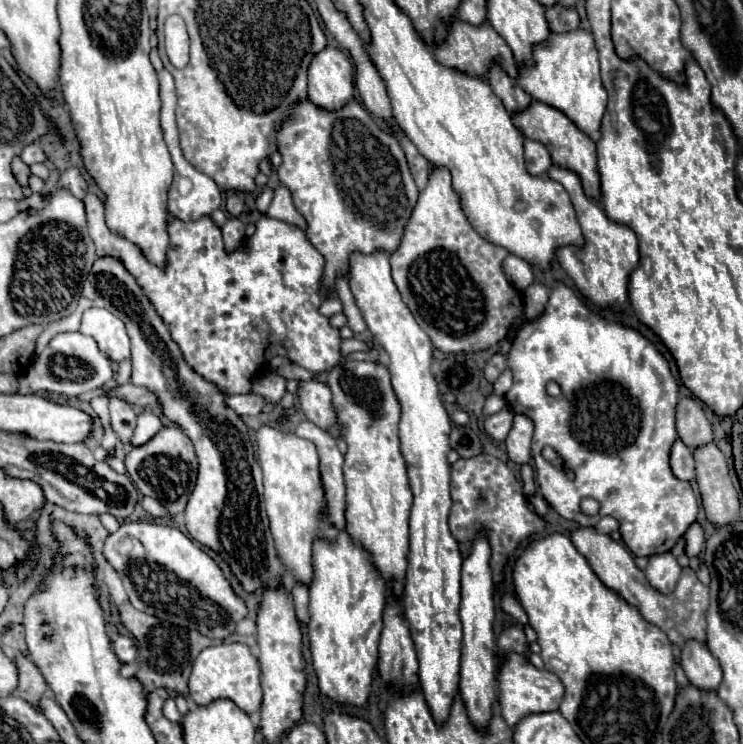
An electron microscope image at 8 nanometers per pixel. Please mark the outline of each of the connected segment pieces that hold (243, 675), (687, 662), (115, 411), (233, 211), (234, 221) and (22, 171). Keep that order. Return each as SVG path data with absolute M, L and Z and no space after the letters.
M218 644L204 648L192 664L190 674L190 698L204 706L216 698L232 698L236 706L240 706L246 714L260 710L262 704L262 688L260 688L260 666L256 656L246 644Z
M686 640L682 646L680 664L694 686L704 686L706 690L718 690L722 668L706 644L698 640Z
M114 398L110 402L110 416L112 416L112 430L116 432L116 436L124 444L130 444L136 428L136 414L132 410L132 404L128 404L122 398Z
M232 194L226 200L226 210L230 216L238 216L244 210L244 198L240 194Z
M228 218L226 224L222 226L222 234L224 234L224 244L226 244L226 250L234 250L240 240L244 238L244 224L238 220L238 218Z
M16 156L12 160L12 172L14 172L14 178L18 180L20 186L28 186L28 176L30 176L30 168Z

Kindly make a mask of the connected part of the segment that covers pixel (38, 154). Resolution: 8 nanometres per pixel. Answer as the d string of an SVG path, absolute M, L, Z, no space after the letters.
M28 144L28 146L22 150L20 158L22 158L26 164L36 164L36 162L44 162L44 160L46 160L46 156L44 156L44 152L42 152L42 148L40 148L38 144Z

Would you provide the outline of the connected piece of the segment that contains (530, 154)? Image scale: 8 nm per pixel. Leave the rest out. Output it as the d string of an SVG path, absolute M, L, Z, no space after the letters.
M524 138L524 162L530 176L542 176L544 170L548 170L552 164L552 158L542 142Z

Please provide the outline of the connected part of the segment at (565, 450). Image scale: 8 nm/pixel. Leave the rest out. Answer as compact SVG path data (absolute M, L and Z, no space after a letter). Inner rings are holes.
M554 282L544 312L538 318L528 320L516 332L510 354L494 354L488 360L484 368L486 380L494 382L504 368L510 368L514 374L514 384L506 392L506 402L514 412L528 416L536 426L532 456L540 492L548 504L560 516L574 520L580 526L590 526L594 516L582 514L580 502L584 498L594 498L600 502L598 516L614 516L620 522L622 540L634 556L670 552L688 526L696 522L698 502L690 482L678 480L668 462L672 442L678 436L674 424L678 384L664 354L656 350L656 346L638 330L592 312L572 288L564 282ZM550 380L560 386L560 396L548 396L544 386ZM544 446L552 446L568 462L568 466L576 472L574 480L566 480L560 470L542 458Z

